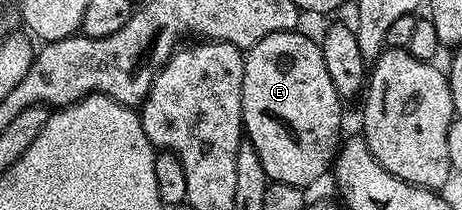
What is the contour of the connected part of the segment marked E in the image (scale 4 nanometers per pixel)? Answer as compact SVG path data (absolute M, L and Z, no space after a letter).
M288 30L287 32L275 32L271 36L263 36L259 44L252 46L250 50L244 51L245 63L243 64L243 88L241 89L241 125L243 127L244 137L259 152L259 160L263 164L263 172L267 172L270 182L282 182L291 184L298 188L306 188L312 182L320 180L324 174L330 173L334 158L337 157L338 149L343 141L341 134L341 106L343 100L335 92L335 84L331 84L331 76L327 72L327 64L323 64L323 52L320 45L307 36L303 36L297 30Z

